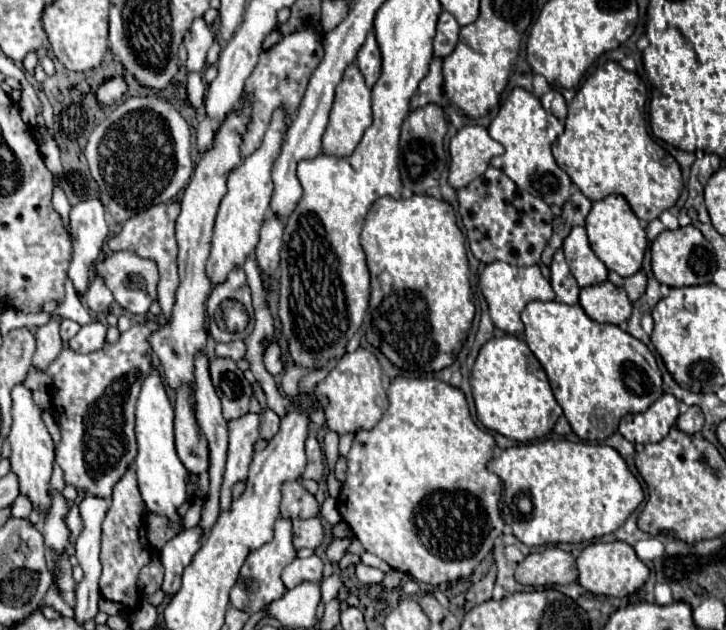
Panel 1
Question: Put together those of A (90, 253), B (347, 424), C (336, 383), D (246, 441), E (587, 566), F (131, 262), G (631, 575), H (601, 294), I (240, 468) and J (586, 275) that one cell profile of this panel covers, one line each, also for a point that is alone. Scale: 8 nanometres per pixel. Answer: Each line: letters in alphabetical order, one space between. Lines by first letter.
A
B C
D I
E G
F
H
J

